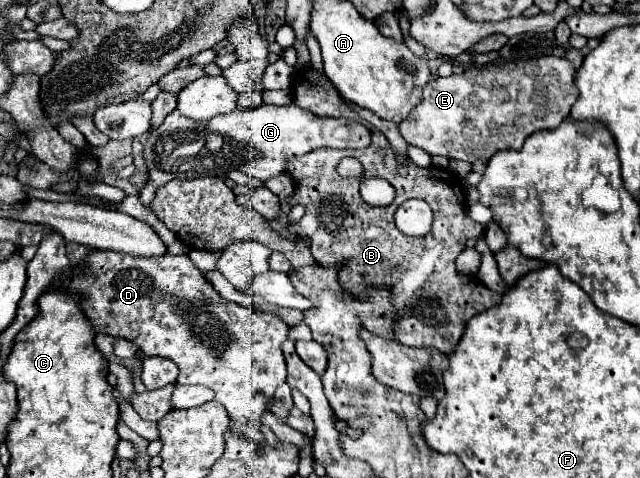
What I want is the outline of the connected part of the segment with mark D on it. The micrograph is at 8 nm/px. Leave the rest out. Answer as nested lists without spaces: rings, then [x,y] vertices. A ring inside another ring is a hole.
[[[93,250],[83,258],[81,266],[81,272],[73,268],[67,290],[81,298],[81,310],[91,322],[95,334],[125,338],[147,356],[173,360],[179,368],[177,384],[201,384],[213,388],[217,402],[221,402],[229,412],[233,434],[245,436],[257,448],[265,444],[261,434],[261,416],[267,410],[267,402],[273,398],[275,388],[285,382],[285,358],[281,344],[287,338],[287,324],[281,318],[221,298],[185,254],[137,258],[131,254],[117,254],[115,250]]]

